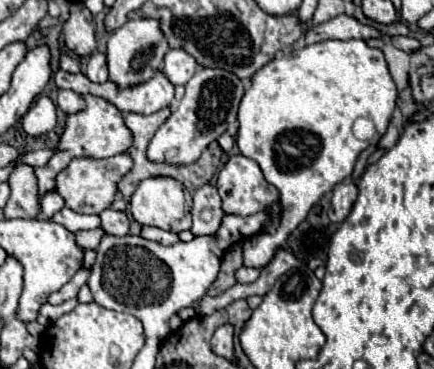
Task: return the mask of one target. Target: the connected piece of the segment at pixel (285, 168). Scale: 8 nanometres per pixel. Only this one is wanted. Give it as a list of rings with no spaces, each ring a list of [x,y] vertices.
[[[362,39],[350,41],[320,41],[306,45],[304,49],[288,55],[280,55],[266,63],[254,77],[252,87],[244,93],[238,109],[238,139],[236,145],[244,157],[254,159],[266,181],[280,191],[282,221],[276,233],[258,233],[244,241],[244,265],[262,269],[274,257],[276,247],[280,247],[288,235],[306,219],[312,205],[332,187],[352,175],[358,155],[370,145],[368,141],[358,141],[352,133],[352,123],[358,117],[370,117],[376,123],[378,135],[386,133],[390,117],[396,107],[396,85],[390,77],[384,53],[372,49]]]

